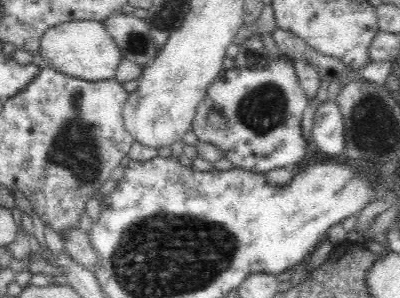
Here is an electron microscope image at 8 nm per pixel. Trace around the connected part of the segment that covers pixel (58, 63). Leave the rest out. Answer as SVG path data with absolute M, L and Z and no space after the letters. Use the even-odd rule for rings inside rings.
M95 20L70 21L46 30L40 40L39 53L55 70L89 82L115 79L117 67L122 59L121 49L110 37L103 22Z

